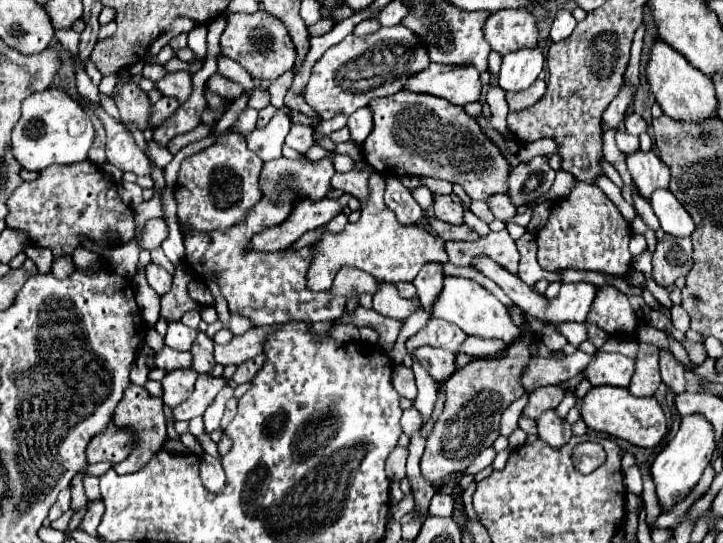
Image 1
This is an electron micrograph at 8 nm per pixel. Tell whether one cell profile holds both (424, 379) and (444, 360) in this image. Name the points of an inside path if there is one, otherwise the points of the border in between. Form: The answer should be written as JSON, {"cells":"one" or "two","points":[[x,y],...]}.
{"cells":"two","points":[[414,352],[421,365],[424,365],[424,368],[431,374],[431,377],[439,384]]}

